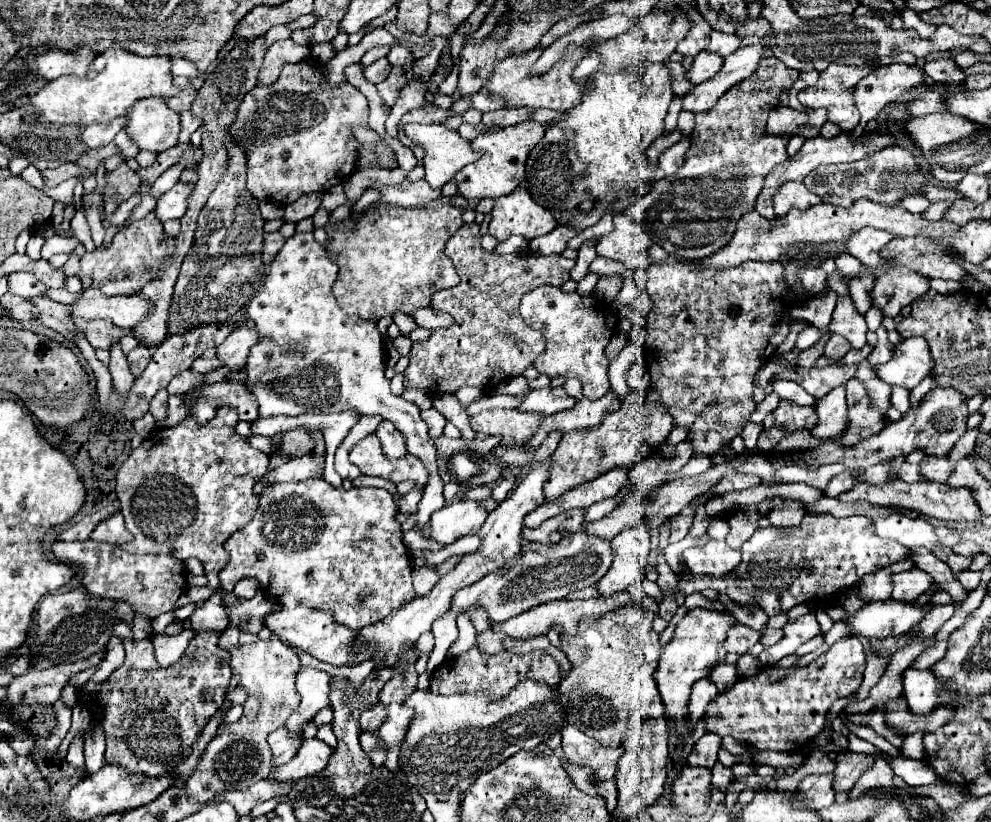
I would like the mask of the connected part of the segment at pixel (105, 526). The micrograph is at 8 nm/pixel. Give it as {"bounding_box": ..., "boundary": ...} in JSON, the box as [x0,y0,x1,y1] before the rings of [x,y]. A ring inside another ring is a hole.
{"bounding_box":[91,512,133,544],"boundary":[[[121,512],[113,514],[111,518],[103,520],[97,524],[97,528],[93,530],[91,534],[93,540],[101,540],[101,542],[111,542],[111,544],[127,544],[133,540],[133,536],[127,532],[125,528],[125,522],[123,522],[123,516]]]}

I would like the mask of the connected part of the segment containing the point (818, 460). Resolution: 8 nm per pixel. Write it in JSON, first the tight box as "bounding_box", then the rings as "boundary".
{"bounding_box":[793,388,967,470],"boundary":[[[933,388],[929,390],[917,406],[911,406],[909,412],[899,422],[889,422],[881,434],[871,436],[857,446],[839,446],[835,442],[823,442],[821,446],[805,452],[793,452],[793,460],[805,460],[815,466],[823,464],[845,464],[851,470],[867,470],[887,458],[903,456],[913,450],[923,450],[925,454],[945,456],[951,452],[953,444],[967,432],[967,398],[965,394],[957,392],[957,388]]]}

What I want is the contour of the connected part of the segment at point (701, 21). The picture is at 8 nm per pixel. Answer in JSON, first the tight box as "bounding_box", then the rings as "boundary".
{"bounding_box":[677,10,711,56],"boundary":[[[695,10],[691,14],[691,20],[693,20],[691,30],[687,32],[685,40],[677,46],[677,52],[683,54],[683,56],[695,56],[709,46],[709,34],[711,34],[709,22]]]}

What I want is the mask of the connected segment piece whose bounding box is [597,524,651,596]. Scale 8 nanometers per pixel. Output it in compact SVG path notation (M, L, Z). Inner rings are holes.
M637 524L631 530L621 532L611 540L613 564L607 574L597 582L601 596L613 596L615 592L629 590L635 582L645 578L645 566L649 556L649 530L645 524Z

